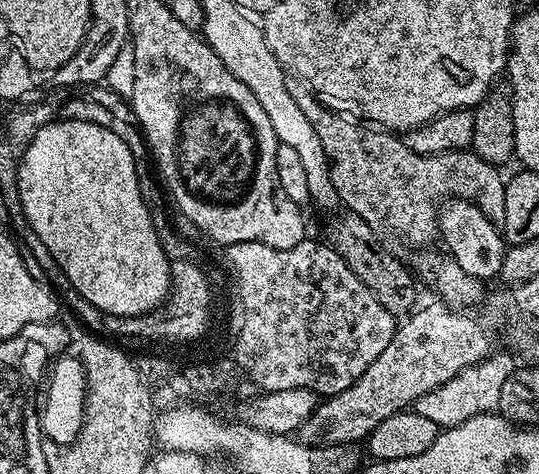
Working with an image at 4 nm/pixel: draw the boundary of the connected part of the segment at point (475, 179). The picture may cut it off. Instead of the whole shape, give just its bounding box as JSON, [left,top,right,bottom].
[287,76,507,248]

